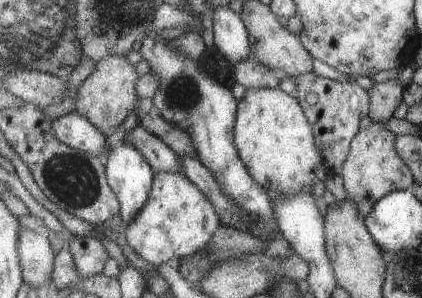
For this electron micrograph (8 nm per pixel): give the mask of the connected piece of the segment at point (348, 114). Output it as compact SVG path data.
M308 72L296 79L296 98L300 101L306 119L312 124L312 131L315 133L315 142L322 156L318 165L331 176L341 175L352 140L361 130L362 119L370 113L370 92L357 83L337 82Z

